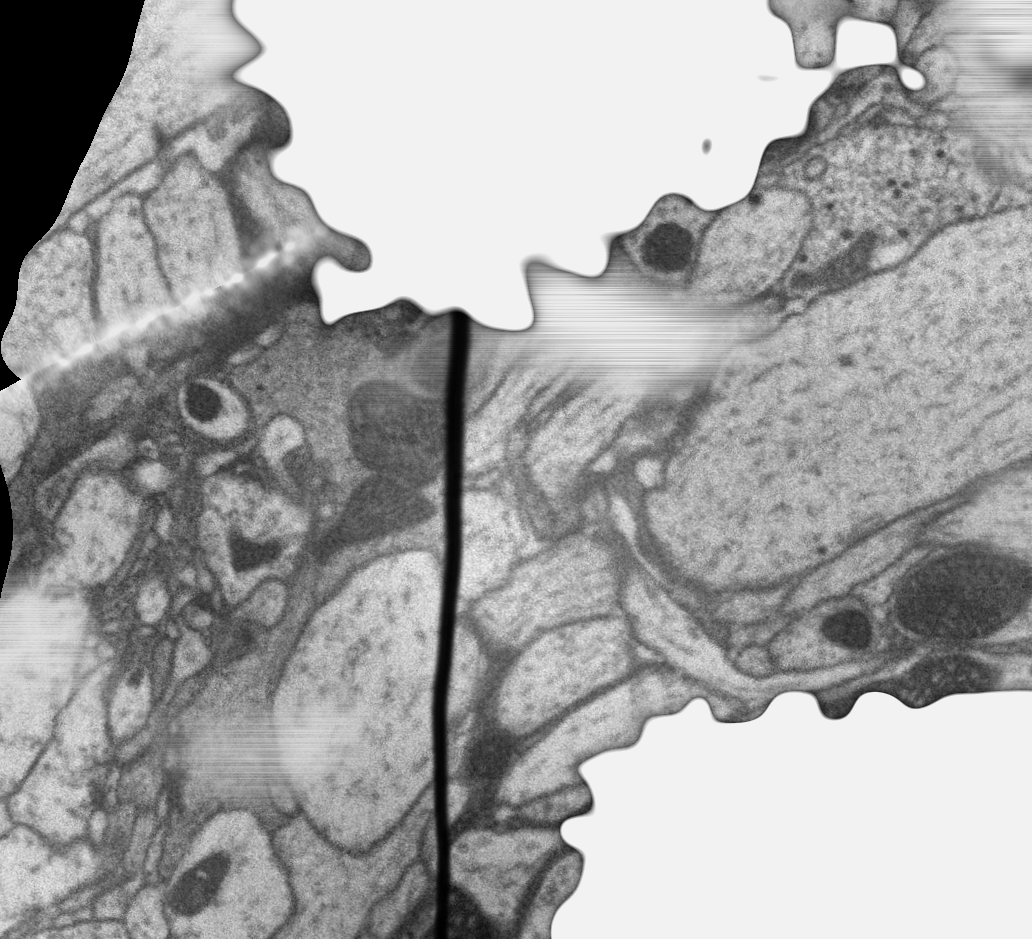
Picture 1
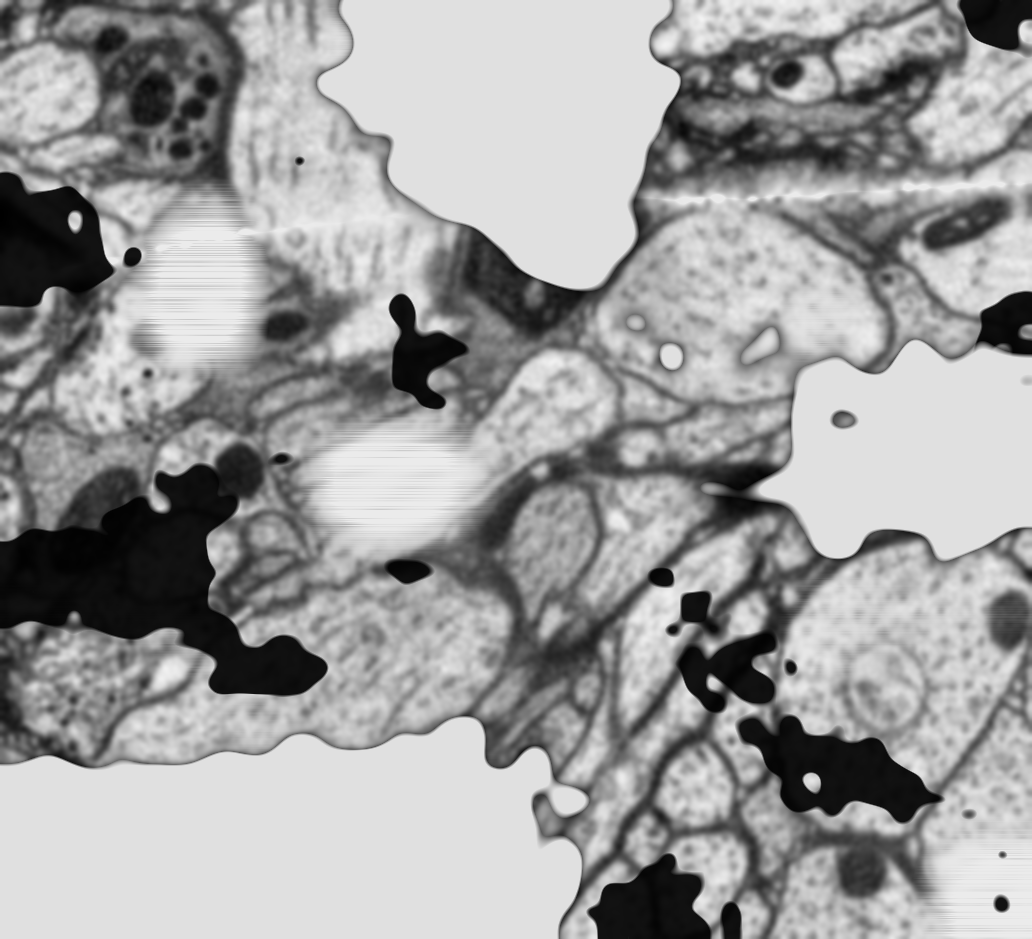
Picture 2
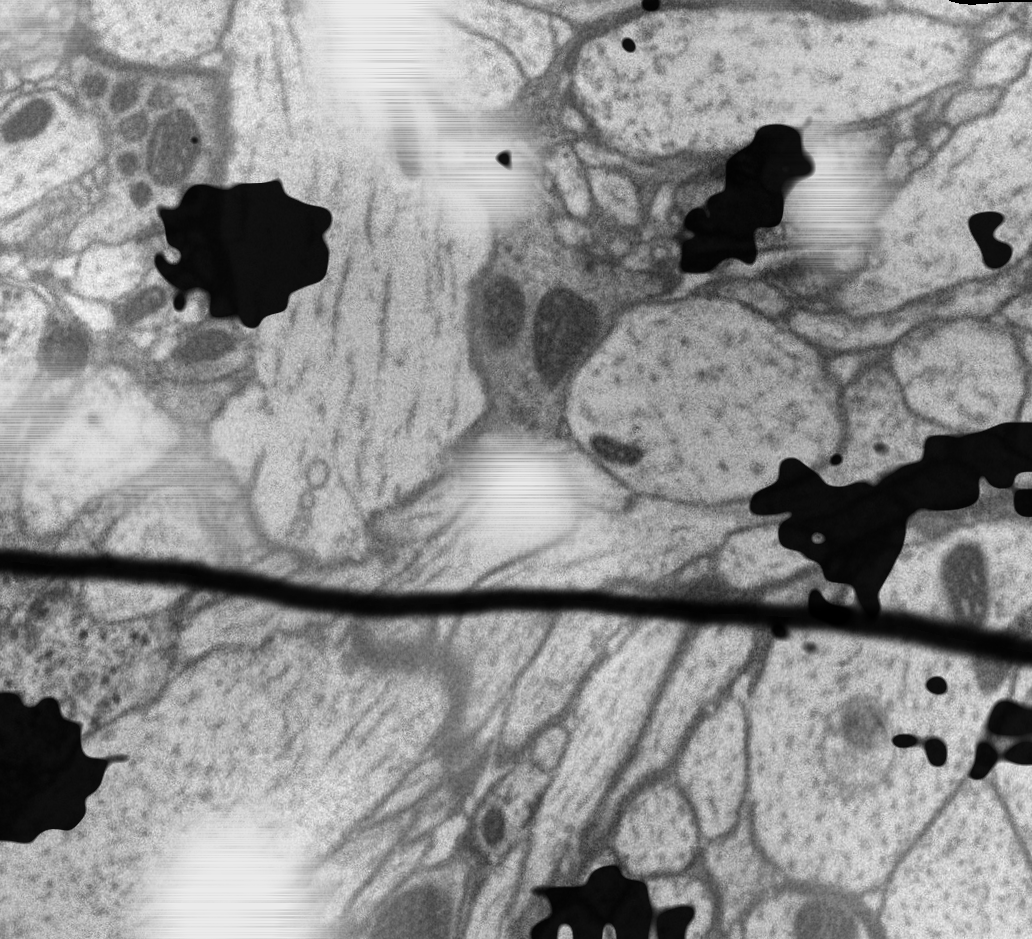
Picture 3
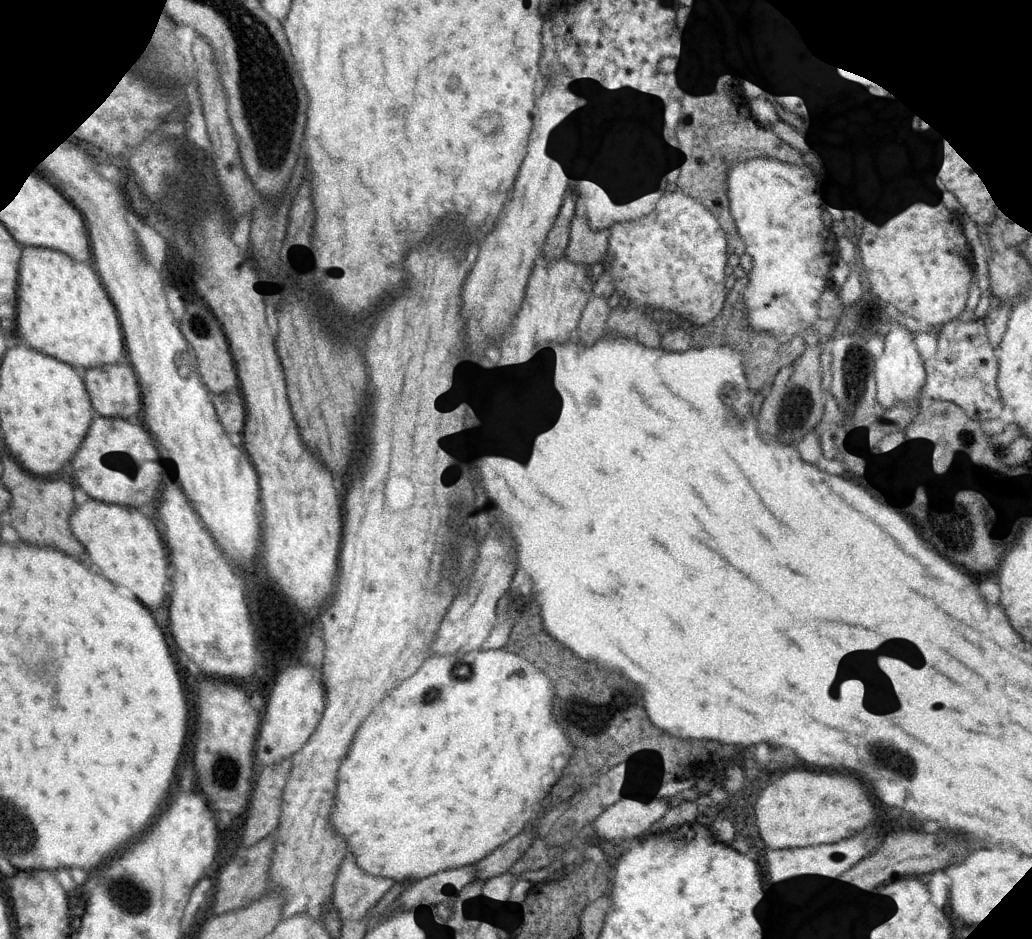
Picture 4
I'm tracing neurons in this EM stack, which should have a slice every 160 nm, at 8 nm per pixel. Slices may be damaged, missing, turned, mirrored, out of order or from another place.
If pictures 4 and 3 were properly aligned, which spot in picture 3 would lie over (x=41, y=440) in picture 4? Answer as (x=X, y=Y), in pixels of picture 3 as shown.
(x=690, y=888)

